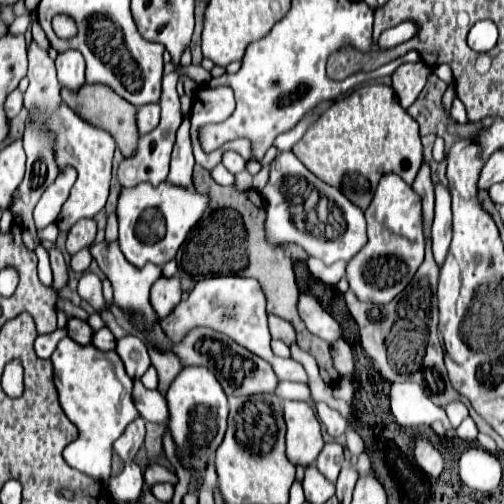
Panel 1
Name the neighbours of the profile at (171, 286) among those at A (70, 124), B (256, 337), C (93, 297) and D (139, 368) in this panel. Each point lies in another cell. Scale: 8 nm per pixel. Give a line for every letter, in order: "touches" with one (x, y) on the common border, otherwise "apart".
A: apart
B: touches (171, 311)
C: apart
D: apart

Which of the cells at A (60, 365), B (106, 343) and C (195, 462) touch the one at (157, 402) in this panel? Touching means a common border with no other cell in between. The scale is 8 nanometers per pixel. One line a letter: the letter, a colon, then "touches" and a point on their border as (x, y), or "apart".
A: touches (132, 400)
B: apart
C: touches (166, 409)

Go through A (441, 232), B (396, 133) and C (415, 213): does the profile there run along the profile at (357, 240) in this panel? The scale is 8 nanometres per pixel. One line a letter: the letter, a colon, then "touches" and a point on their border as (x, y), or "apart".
A: apart
B: touches (326, 182)
C: touches (366, 238)

